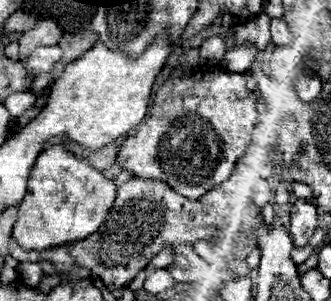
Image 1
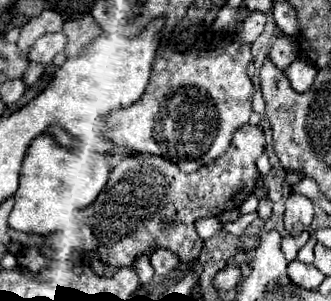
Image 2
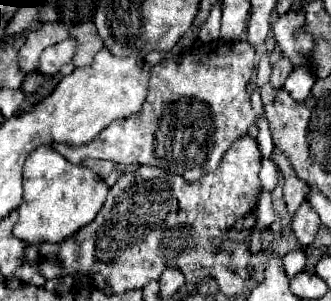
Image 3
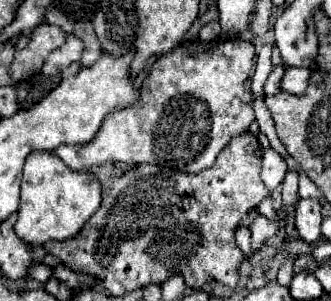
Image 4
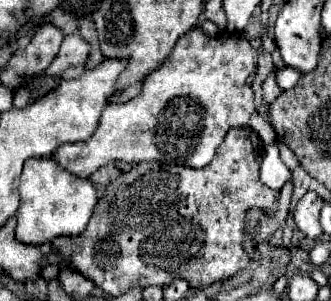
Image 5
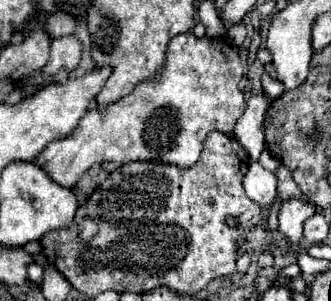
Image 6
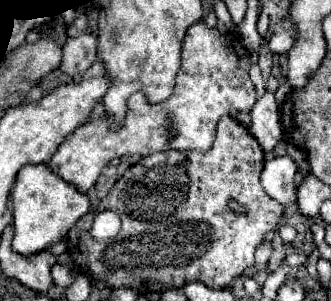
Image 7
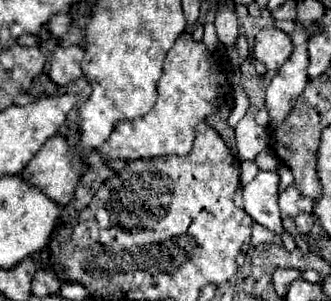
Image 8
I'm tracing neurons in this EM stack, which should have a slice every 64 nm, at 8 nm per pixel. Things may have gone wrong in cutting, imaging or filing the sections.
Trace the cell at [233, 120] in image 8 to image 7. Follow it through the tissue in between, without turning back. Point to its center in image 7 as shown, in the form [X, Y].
[255, 76]

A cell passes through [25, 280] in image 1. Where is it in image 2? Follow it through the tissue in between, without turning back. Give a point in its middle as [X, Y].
[33, 260]

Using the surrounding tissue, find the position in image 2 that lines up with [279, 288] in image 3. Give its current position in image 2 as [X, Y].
[274, 275]

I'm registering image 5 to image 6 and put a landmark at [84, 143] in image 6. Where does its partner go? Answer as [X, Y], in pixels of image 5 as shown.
[99, 140]

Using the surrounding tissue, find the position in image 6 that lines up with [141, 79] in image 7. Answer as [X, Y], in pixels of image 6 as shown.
[129, 83]

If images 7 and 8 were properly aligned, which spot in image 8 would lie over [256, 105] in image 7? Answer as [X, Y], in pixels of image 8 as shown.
[238, 121]

